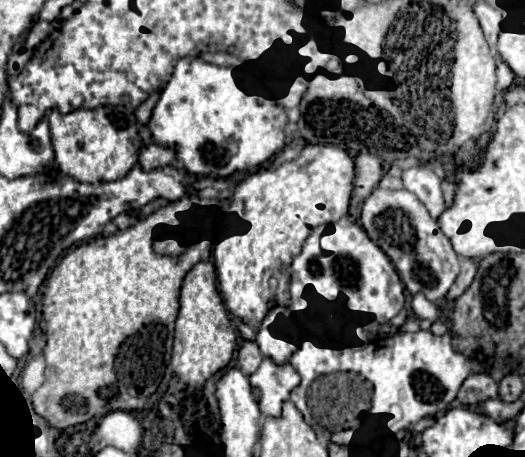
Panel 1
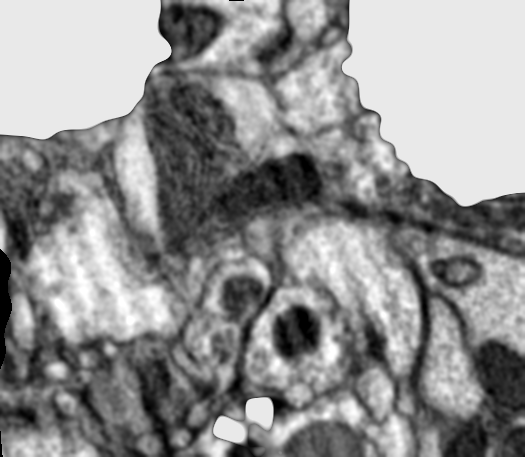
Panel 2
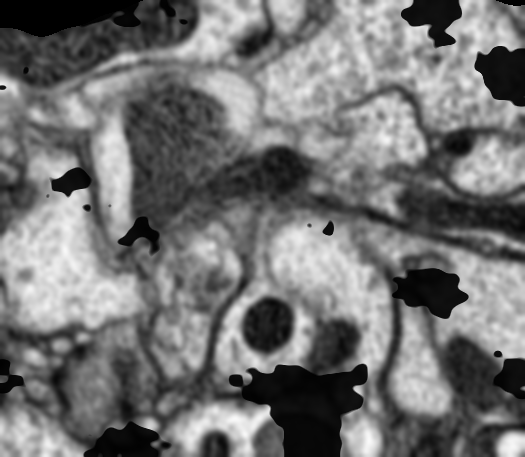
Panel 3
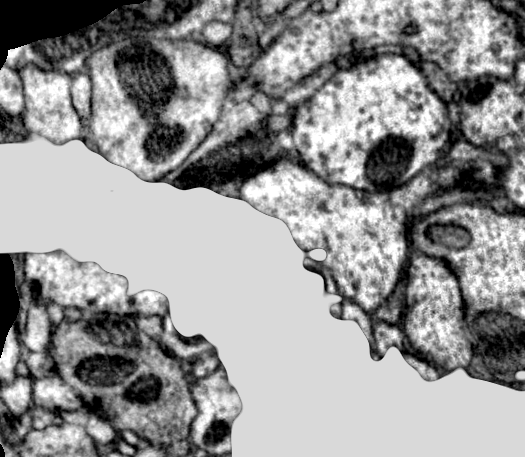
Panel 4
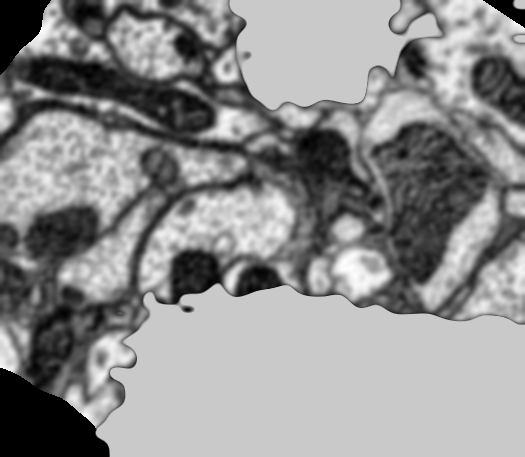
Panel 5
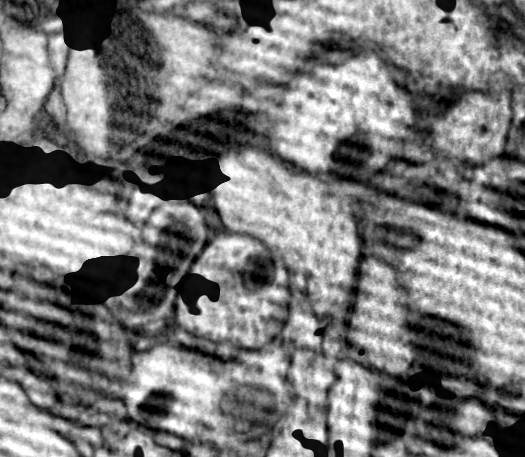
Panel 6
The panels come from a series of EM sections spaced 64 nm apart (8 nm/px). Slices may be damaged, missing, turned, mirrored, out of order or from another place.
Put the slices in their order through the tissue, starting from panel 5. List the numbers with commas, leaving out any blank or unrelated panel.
5, 3, 2, 1, 6, 4

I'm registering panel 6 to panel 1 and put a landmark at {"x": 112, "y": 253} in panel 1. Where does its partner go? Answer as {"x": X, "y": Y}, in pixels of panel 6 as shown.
{"x": 459, "y": 241}

